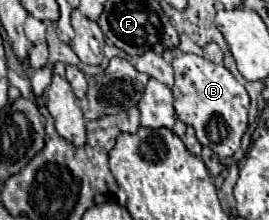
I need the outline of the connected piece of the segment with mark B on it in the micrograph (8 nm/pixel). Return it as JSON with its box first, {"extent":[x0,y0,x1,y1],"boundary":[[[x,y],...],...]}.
{"extent":[172,54,250,158],"boundary":[[[182,54],[174,58],[172,68],[176,76],[172,92],[178,118],[196,130],[202,146],[212,148],[220,158],[234,156],[234,152],[240,148],[248,122],[250,98],[246,88],[222,64],[212,64],[196,54]]]}

